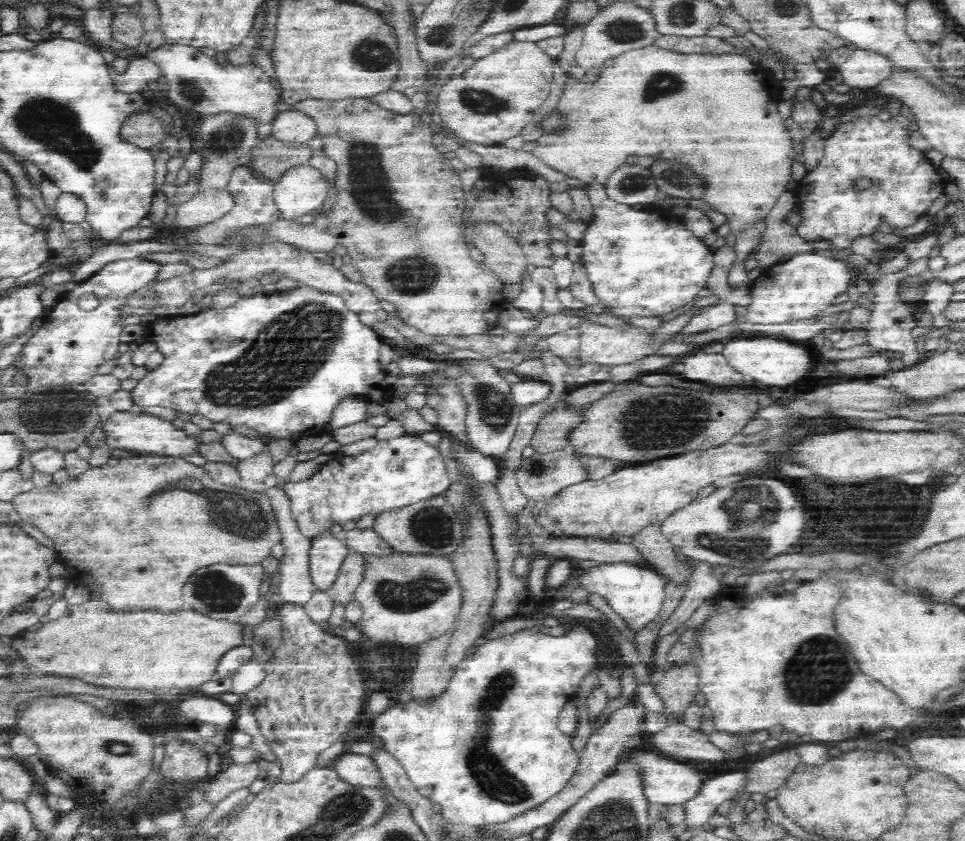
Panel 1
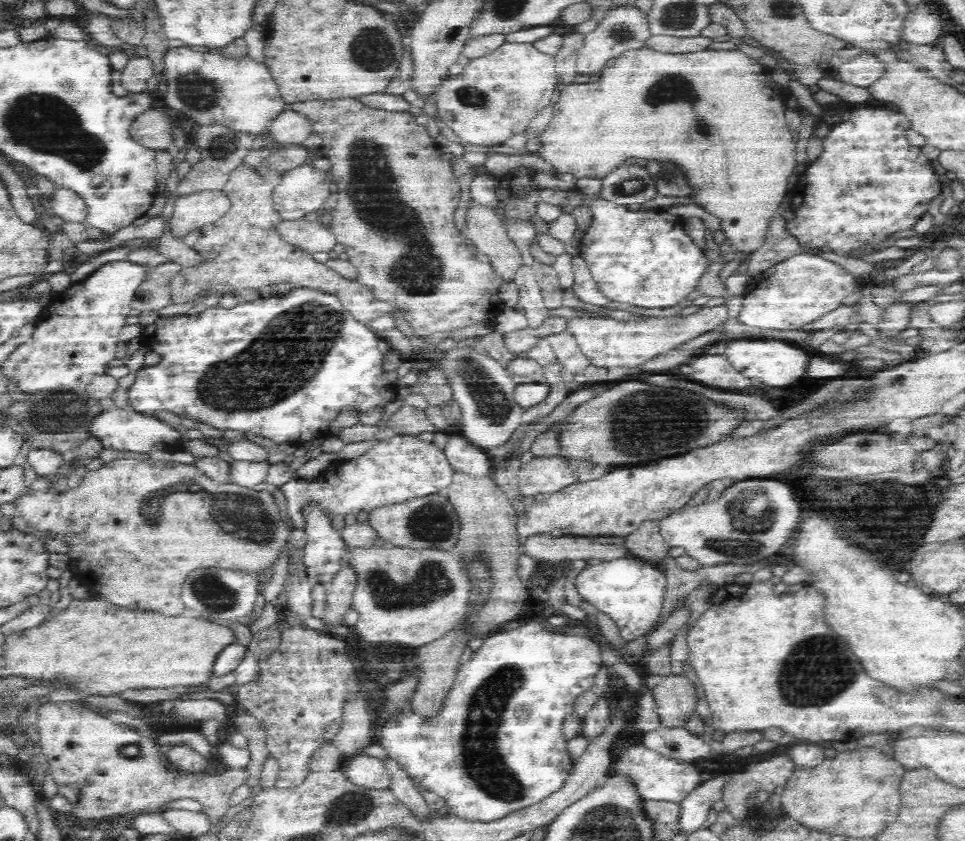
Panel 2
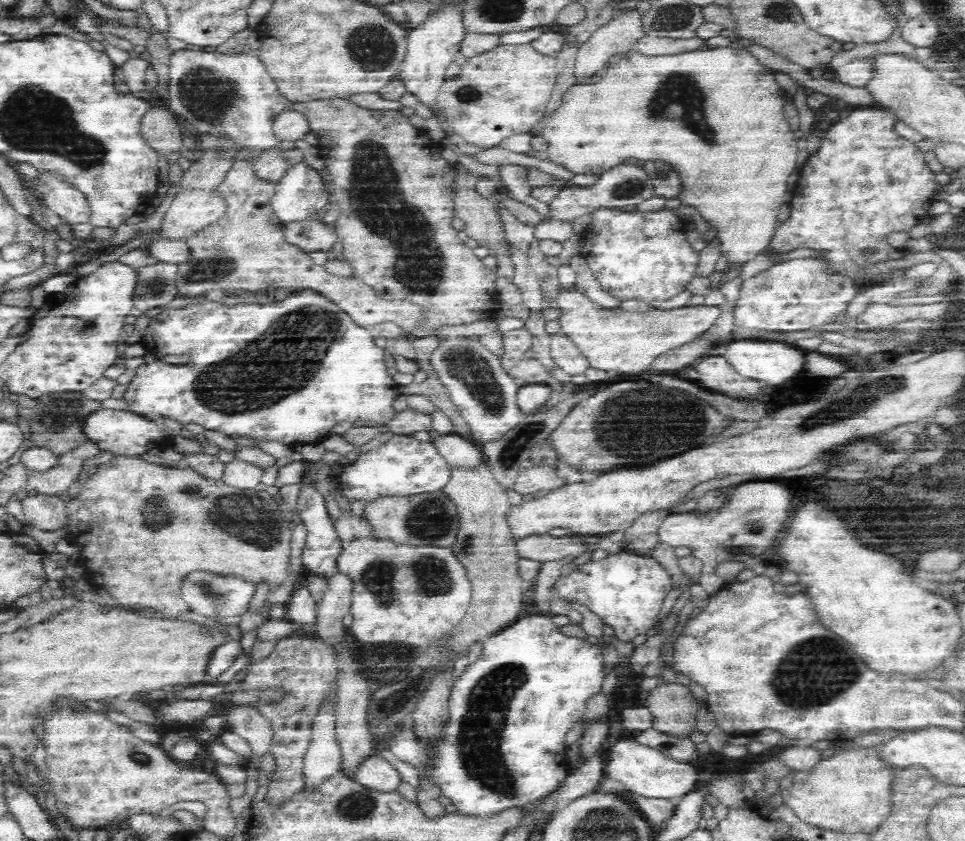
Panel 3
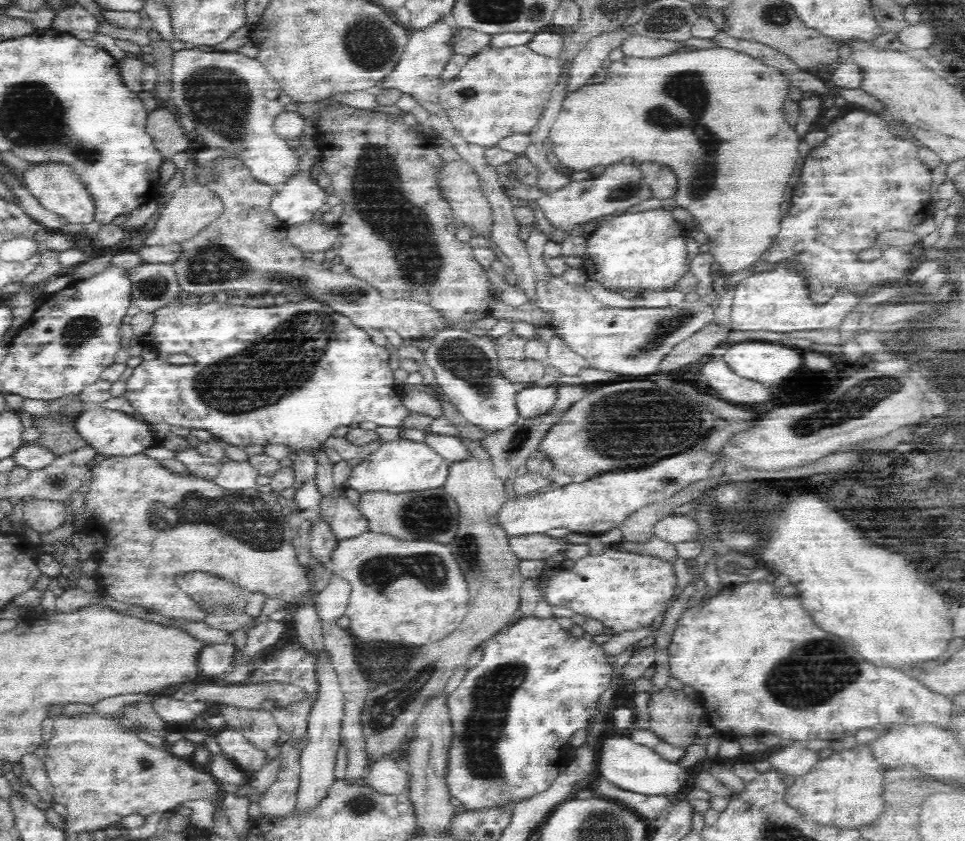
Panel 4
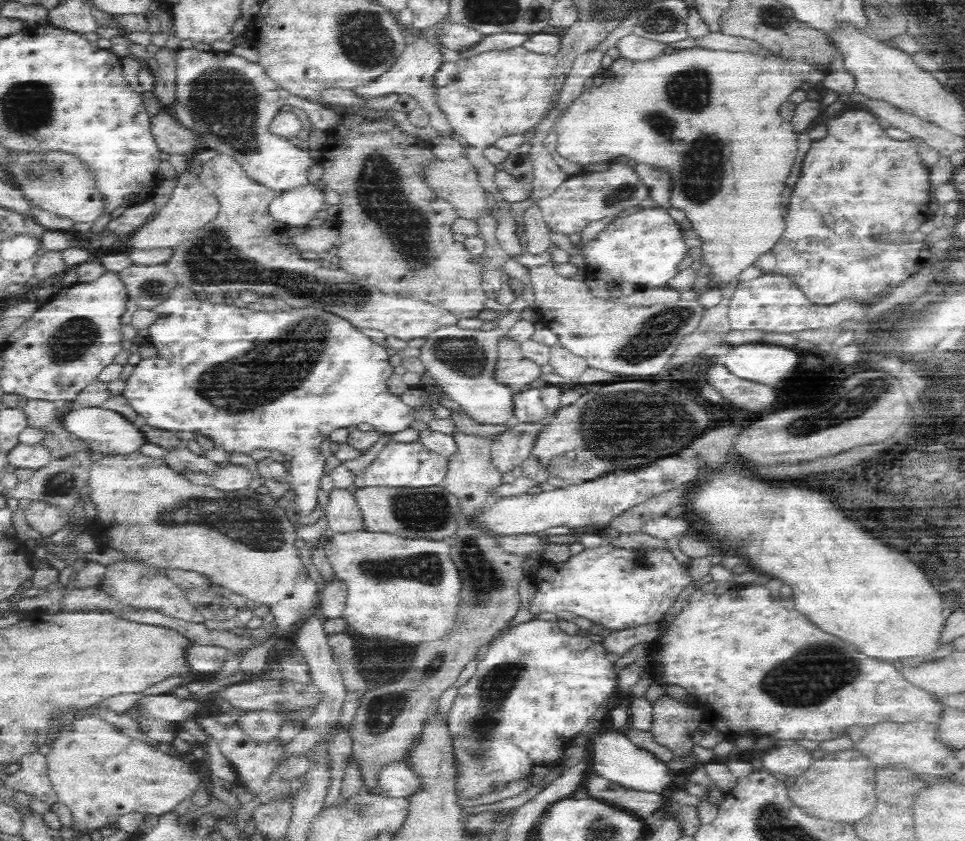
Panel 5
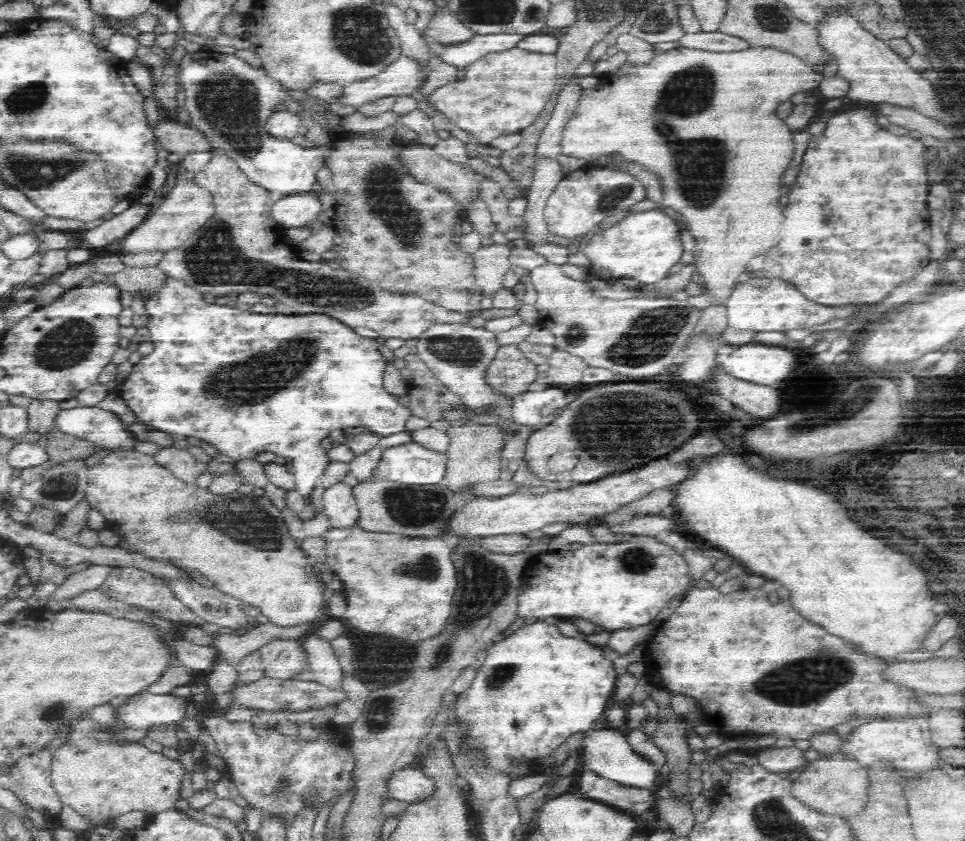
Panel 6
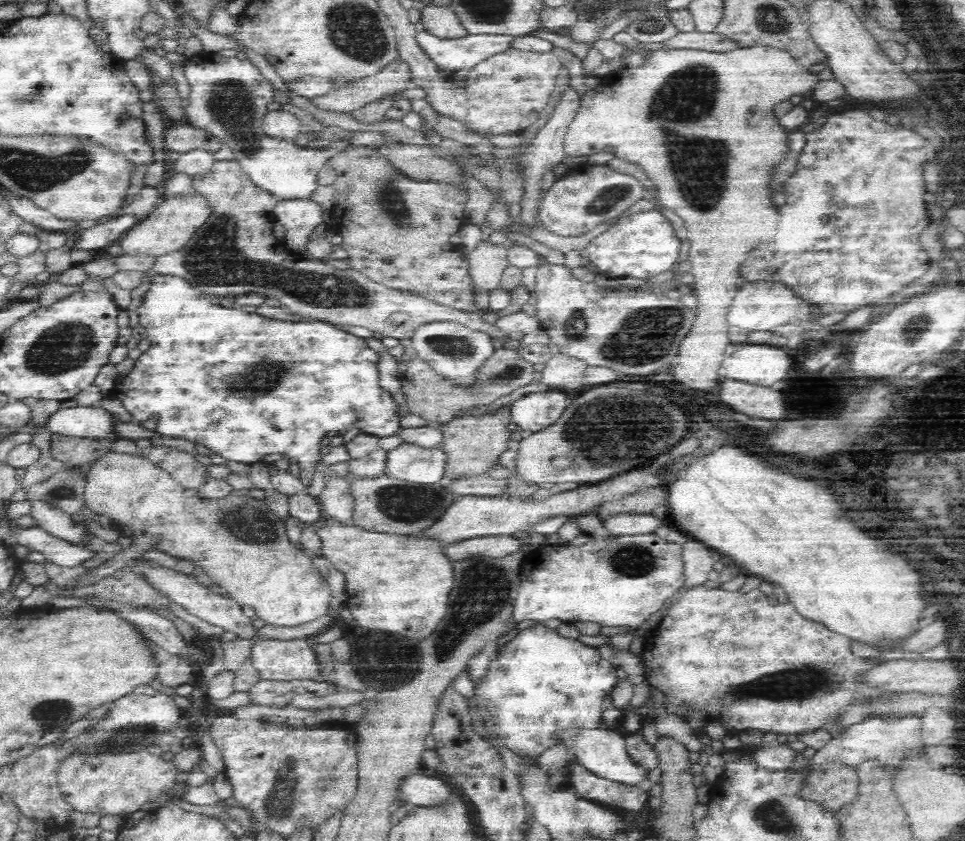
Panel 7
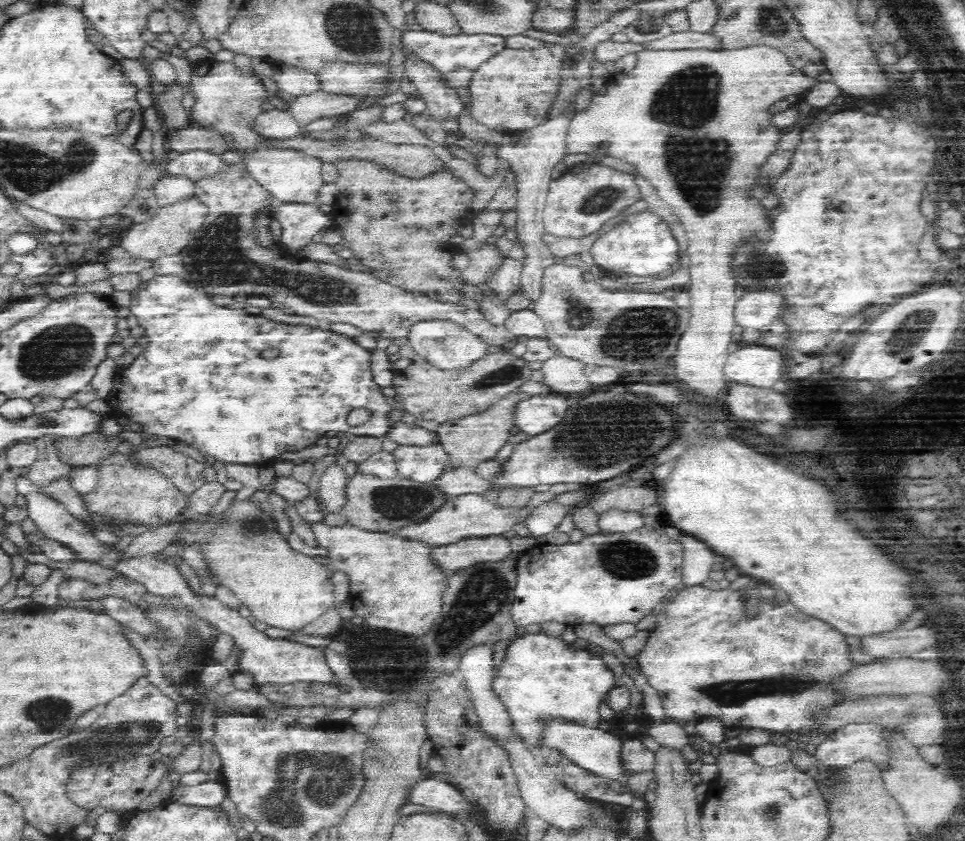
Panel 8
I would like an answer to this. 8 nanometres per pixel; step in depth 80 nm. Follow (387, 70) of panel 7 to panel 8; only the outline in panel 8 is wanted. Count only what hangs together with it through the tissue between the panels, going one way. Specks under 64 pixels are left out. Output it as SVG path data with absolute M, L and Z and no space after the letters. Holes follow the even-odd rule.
M314 91L310 94L296 96L294 100L286 101L286 112L298 123L298 126L308 126L314 120L326 117L340 117L356 109L366 106L351 96L343 94L326 94Z

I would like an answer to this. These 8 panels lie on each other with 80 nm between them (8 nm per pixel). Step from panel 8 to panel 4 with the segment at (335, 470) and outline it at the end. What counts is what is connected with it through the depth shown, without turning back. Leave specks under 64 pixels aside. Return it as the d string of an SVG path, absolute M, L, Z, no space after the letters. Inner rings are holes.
M336 496L328 517L329 527L337 539L352 538L368 531L368 525L359 508L345 496Z

